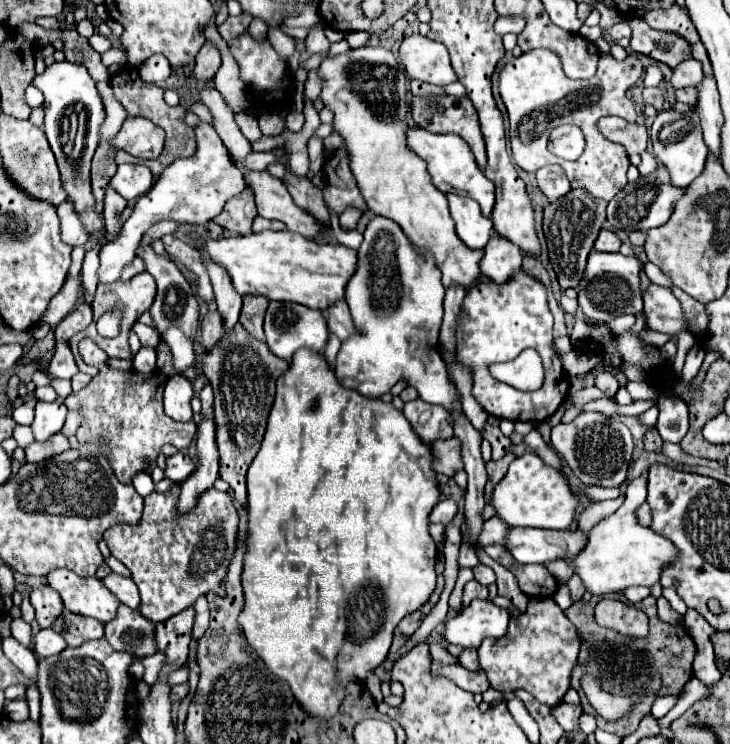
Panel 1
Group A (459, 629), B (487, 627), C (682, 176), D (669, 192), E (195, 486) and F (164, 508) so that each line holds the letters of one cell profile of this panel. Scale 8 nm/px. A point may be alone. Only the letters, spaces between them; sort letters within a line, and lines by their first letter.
A B
C
D
E
F

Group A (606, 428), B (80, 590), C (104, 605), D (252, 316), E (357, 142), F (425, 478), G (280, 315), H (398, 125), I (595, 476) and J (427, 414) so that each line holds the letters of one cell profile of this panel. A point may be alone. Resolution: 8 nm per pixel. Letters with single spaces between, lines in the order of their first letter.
A I
B C
D
E H
F
G
J

